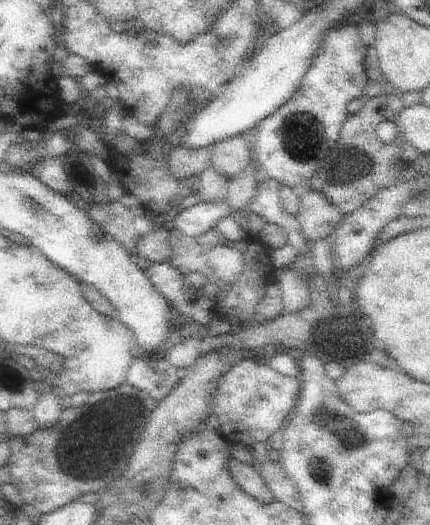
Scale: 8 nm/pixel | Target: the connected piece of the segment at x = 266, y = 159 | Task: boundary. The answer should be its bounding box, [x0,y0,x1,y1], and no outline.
[253,23,373,191]

